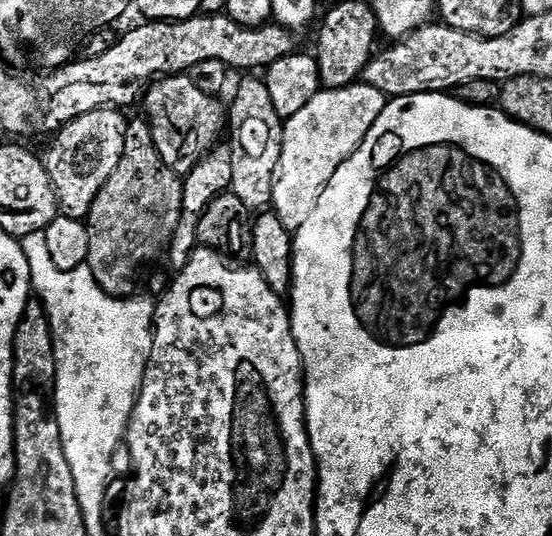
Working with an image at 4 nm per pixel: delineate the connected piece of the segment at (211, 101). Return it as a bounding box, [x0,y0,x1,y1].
[143,75,227,175]

